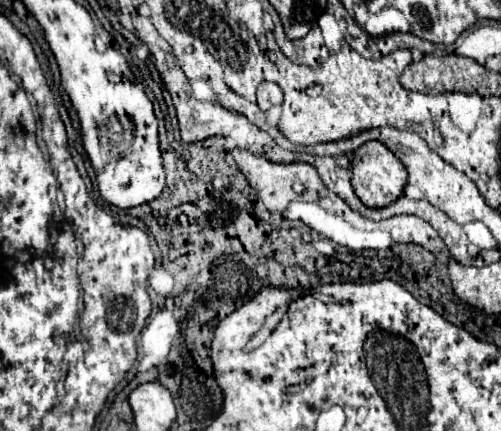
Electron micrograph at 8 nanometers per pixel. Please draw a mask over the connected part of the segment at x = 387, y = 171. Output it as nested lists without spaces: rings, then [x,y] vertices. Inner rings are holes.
[[[366,142],[354,152],[352,186],[354,186],[354,192],[362,200],[364,206],[368,206],[368,208],[386,208],[386,206],[394,204],[404,194],[406,182],[408,182],[406,166],[384,144]]]

